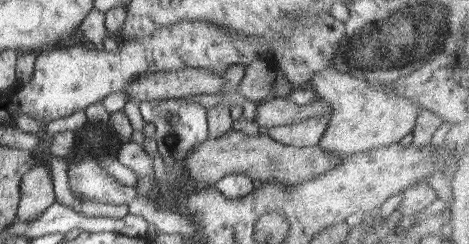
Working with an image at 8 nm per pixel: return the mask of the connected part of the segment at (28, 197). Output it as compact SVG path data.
M39 158L36 167L22 177L17 221L34 221L56 202L52 181L48 162Z

